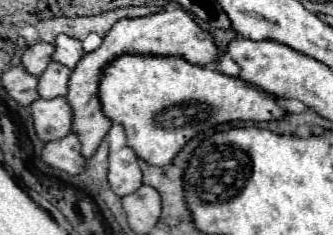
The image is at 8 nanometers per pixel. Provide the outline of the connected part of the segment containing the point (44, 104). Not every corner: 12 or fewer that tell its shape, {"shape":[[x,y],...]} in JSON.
{"shape":[[64,97],[36,99],[30,105],[42,141],[72,131]]}

